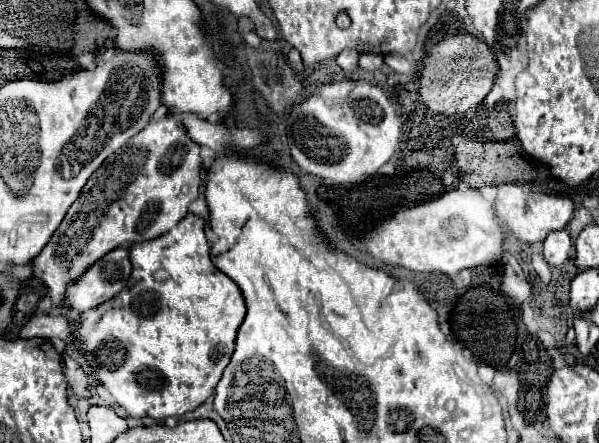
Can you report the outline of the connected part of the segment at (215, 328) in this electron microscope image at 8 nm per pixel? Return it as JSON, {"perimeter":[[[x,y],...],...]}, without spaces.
{"perimeter":[[[188,214],[164,236],[134,244],[130,248],[134,266],[128,290],[116,298],[84,312],[78,320],[68,320],[52,314],[36,314],[22,330],[20,338],[60,338],[76,344],[86,352],[92,372],[100,378],[114,400],[134,418],[150,416],[156,422],[166,418],[182,418],[214,396],[214,388],[222,378],[224,368],[234,352],[238,328],[246,316],[242,290],[222,274],[208,256],[208,240],[204,236],[204,220]]]}

